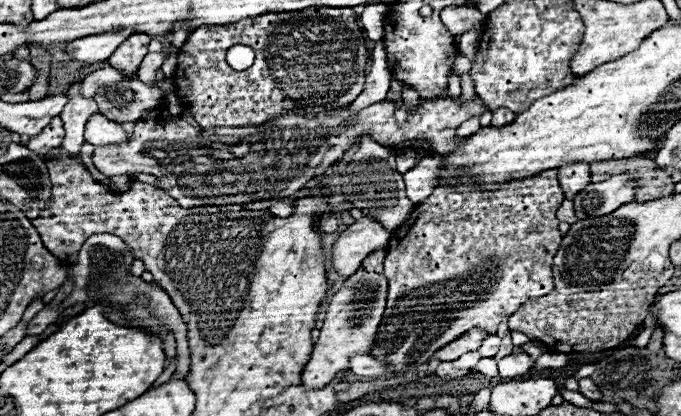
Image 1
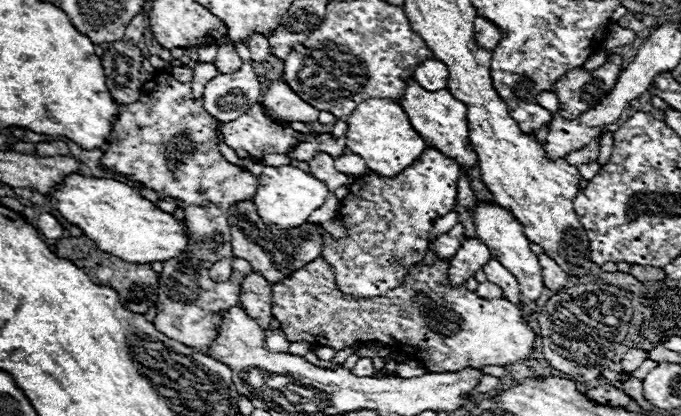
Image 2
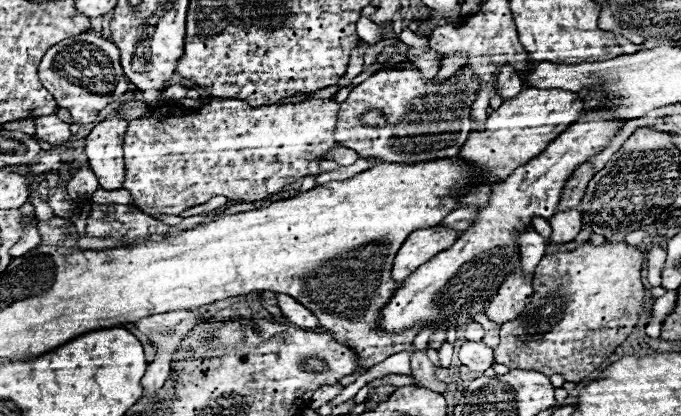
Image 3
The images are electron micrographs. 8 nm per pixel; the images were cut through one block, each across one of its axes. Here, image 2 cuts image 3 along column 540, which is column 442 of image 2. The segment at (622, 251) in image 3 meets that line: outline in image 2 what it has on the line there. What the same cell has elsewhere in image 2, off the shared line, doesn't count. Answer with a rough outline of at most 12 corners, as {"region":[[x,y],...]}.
{"region":[[320,256],[272,286],[290,342],[380,342],[428,372],[528,358],[504,296],[408,268],[384,296],[338,290]]}

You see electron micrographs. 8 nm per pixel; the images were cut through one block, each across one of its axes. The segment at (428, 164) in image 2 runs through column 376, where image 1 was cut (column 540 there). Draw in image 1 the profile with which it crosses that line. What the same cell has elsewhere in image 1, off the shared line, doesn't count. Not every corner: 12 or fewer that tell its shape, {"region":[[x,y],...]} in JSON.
{"region":[[558,170],[438,186],[392,232],[394,374],[552,292]]}

